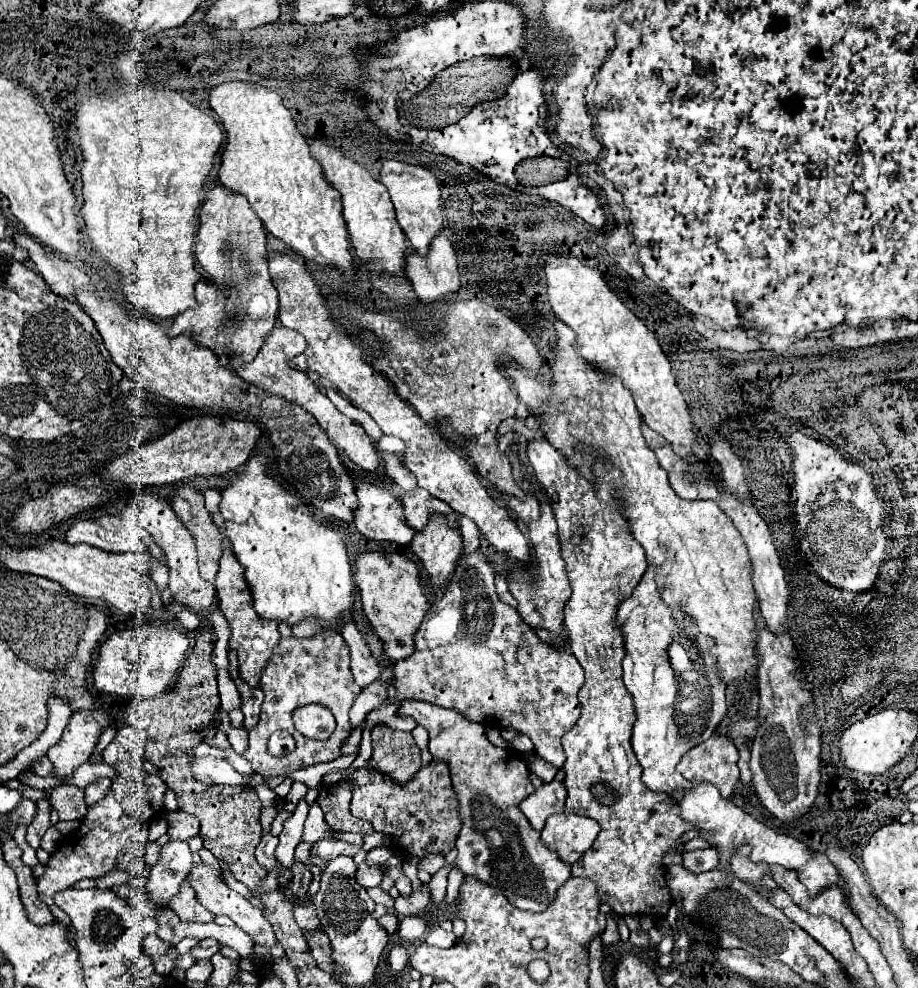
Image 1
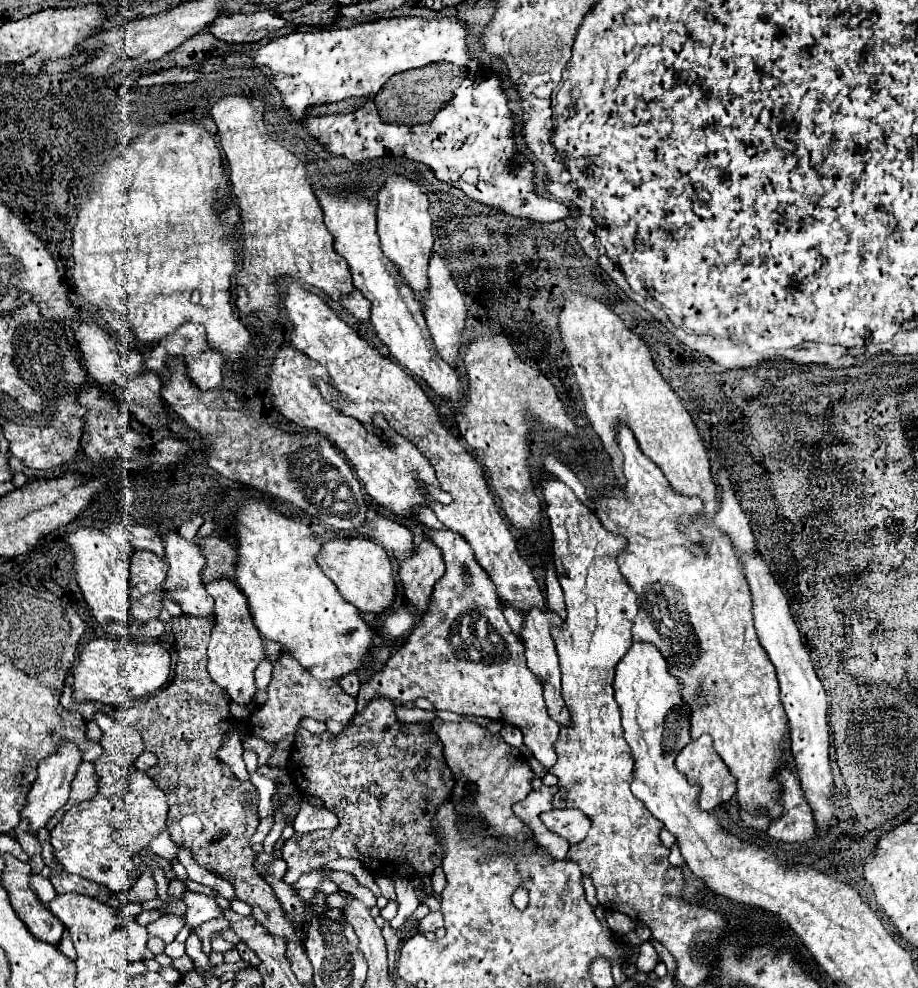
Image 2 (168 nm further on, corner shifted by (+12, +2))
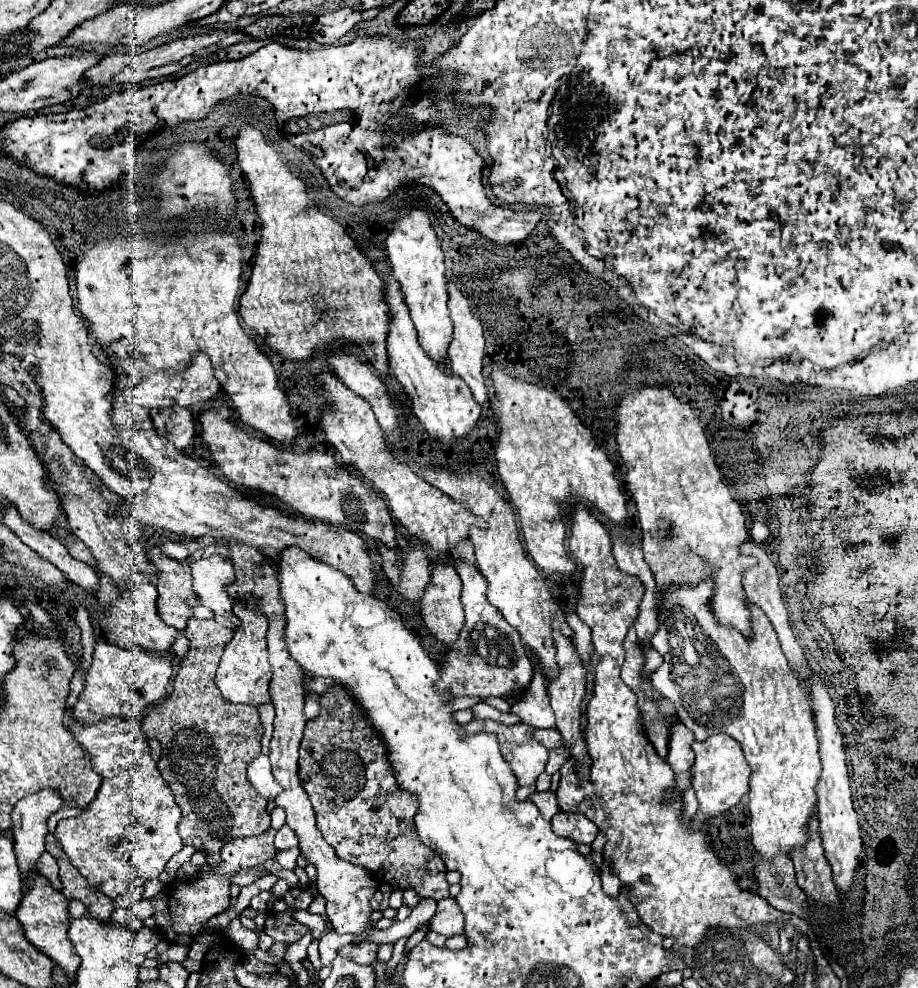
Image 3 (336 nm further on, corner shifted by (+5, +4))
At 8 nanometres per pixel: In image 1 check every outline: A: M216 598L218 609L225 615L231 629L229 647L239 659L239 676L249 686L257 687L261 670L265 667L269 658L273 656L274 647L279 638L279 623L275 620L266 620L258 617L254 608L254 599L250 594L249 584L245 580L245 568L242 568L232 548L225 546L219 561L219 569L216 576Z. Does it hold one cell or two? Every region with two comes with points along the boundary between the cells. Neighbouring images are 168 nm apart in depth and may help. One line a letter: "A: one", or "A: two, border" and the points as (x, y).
A: one

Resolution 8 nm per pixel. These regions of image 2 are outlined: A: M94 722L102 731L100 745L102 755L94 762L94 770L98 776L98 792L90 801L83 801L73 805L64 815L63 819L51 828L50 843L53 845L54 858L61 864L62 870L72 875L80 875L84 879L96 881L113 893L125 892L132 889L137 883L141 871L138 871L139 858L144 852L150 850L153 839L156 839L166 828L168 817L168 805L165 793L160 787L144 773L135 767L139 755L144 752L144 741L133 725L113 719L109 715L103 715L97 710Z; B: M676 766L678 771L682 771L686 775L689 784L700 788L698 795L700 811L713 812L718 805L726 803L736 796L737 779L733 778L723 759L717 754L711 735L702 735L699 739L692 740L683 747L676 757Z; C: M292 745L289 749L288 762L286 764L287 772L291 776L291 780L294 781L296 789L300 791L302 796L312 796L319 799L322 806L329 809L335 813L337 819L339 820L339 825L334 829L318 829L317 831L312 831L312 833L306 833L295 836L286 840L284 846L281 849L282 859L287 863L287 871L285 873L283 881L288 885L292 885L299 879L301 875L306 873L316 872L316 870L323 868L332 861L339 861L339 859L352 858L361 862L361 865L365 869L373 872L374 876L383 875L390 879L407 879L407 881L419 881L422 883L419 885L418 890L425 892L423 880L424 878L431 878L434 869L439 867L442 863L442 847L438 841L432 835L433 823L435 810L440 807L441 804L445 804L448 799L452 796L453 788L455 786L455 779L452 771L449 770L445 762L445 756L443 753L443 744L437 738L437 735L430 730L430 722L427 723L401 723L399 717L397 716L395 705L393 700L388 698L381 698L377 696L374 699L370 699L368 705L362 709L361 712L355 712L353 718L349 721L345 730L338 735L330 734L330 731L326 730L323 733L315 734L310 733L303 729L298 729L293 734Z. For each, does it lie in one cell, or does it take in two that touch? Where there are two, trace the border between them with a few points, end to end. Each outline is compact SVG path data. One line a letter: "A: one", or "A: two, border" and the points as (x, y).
A: one
B: one
C: one

